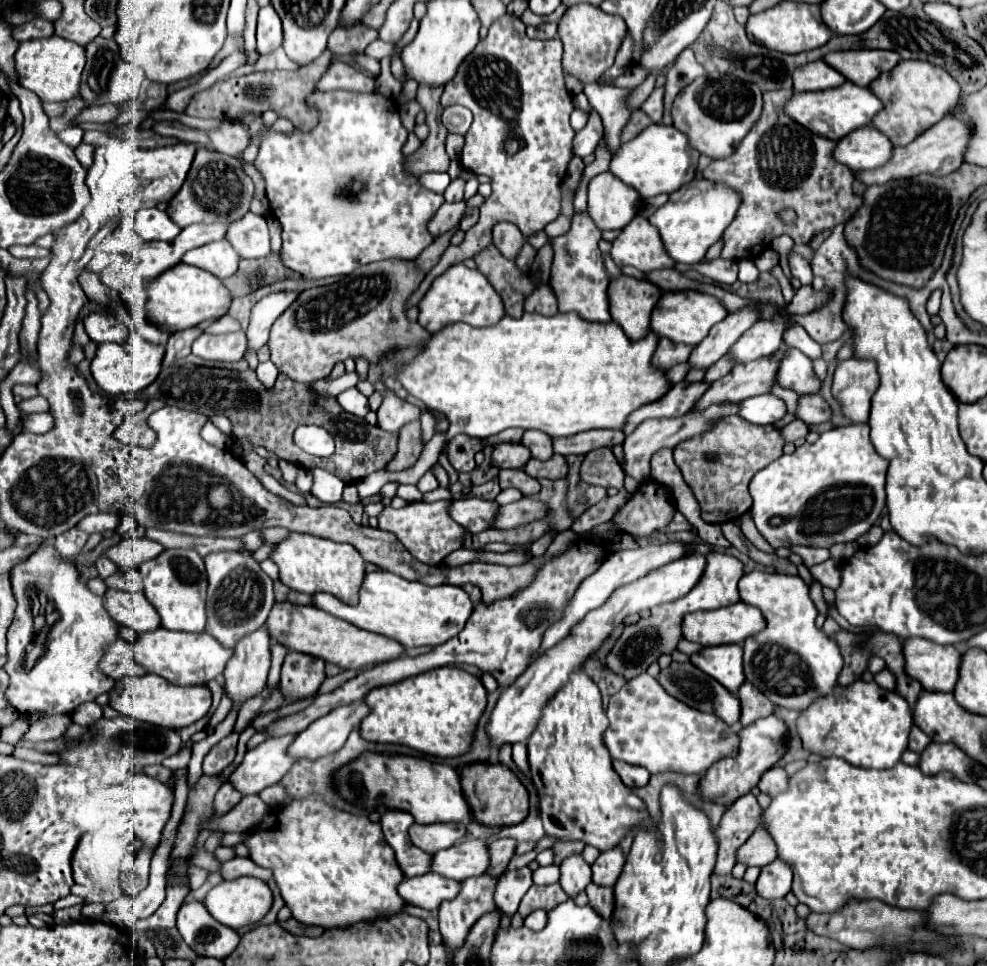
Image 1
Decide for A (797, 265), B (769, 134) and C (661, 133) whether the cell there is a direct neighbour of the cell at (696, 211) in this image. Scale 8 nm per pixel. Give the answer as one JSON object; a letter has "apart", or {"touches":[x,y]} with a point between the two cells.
{"A":"apart","B":{"touches":[733,189]},"C":{"touches":[682,185]}}

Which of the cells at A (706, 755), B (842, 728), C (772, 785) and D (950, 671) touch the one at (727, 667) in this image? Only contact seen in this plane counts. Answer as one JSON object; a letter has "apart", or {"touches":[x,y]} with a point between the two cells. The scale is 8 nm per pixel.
{"A":"apart","B":"apart","C":"apart","D":"apart"}

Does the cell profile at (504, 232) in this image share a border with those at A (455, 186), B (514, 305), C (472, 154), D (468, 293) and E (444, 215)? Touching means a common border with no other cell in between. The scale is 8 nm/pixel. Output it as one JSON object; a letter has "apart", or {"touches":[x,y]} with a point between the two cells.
{"A":"apart","B":{"touches":[503,254]},"C":{"touches":[511,223]},"D":"apart","E":"apart"}

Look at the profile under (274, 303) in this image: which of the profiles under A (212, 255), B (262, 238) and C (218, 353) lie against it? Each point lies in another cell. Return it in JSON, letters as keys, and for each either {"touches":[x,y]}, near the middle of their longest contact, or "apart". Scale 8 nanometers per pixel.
{"A":"apart","B":"apart","C":{"touches":[246,339]}}

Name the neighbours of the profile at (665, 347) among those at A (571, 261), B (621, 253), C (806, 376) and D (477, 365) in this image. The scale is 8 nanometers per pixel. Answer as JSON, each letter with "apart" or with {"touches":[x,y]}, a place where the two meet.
{"A":"apart","B":"apart","C":"apart","D":{"touches":[653,356]}}

